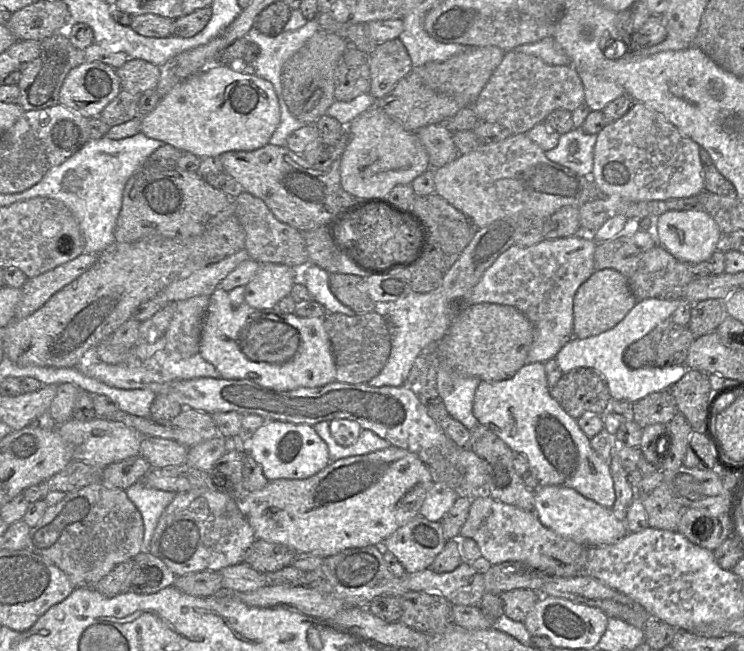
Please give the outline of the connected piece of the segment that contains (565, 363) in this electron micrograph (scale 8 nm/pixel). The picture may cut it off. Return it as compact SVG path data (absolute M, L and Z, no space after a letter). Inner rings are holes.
M649 298L638 301L612 329L588 338L573 337L557 353L555 361L563 373L579 367L597 370L606 380L611 398L615 400L625 400L633 404L648 394L669 390L686 373L685 365L629 369L621 361L621 354L631 343L645 336L657 325L669 321L673 312L687 303L680 298Z

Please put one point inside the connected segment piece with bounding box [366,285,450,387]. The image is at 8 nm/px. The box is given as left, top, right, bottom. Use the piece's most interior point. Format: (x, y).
(416, 320)

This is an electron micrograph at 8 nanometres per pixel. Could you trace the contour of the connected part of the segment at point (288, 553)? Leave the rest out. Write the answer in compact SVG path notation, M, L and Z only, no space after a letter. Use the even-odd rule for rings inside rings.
M255 539L241 563L248 564L258 572L268 574L290 566L297 553L283 544Z

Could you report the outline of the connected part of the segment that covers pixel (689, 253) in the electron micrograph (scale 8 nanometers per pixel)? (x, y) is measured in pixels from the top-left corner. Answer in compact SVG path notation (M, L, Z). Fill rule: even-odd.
M705 210L666 211L655 219L655 235L658 245L675 258L691 263L708 261L716 251L723 235L715 220Z

